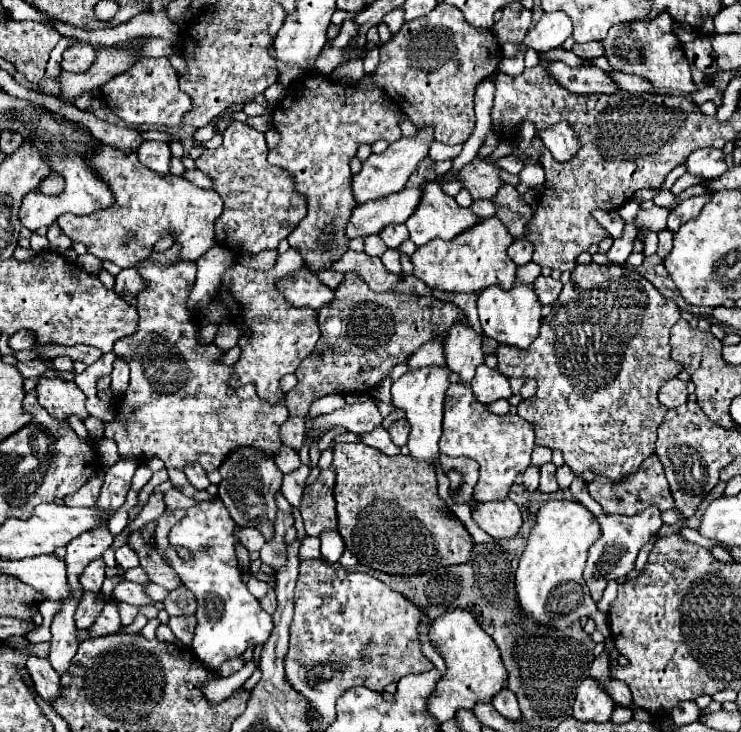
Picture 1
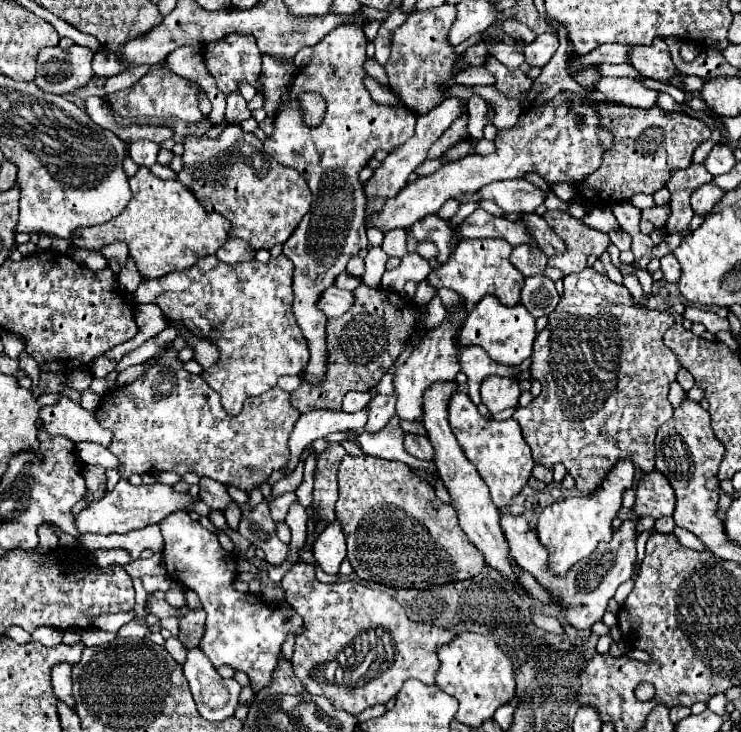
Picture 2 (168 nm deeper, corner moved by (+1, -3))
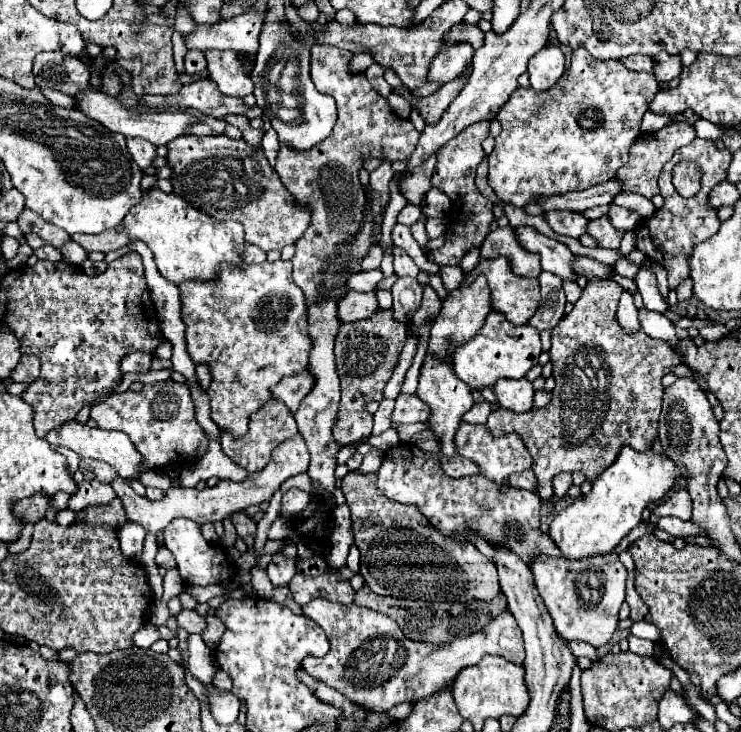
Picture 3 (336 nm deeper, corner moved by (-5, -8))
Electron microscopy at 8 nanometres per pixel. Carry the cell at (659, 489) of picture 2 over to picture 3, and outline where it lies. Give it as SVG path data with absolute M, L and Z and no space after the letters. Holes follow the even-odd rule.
M685 488L673 490L669 494L669 498L661 500L655 508L653 508L655 516L677 516L681 520L689 520L691 518L691 496Z

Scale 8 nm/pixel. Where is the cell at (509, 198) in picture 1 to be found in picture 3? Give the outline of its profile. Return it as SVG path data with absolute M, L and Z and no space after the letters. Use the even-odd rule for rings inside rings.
M575 256L573 258L573 270L577 274L587 276L587 278L607 278L613 268L611 266L607 268L601 262L597 262L597 260L589 258L589 256Z

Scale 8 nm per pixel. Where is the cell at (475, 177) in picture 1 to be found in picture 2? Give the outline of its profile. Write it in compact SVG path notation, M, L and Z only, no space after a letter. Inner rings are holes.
M525 179L491 183L479 193L483 199L495 201L505 213L533 213L547 197L545 191Z

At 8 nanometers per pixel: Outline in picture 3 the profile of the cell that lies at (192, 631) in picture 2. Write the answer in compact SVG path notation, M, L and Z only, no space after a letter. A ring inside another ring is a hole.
M207 616L207 628L205 628L205 632L201 632L201 638L205 640L205 644L215 648L217 642L221 640L223 632L225 632L223 622L217 616Z

